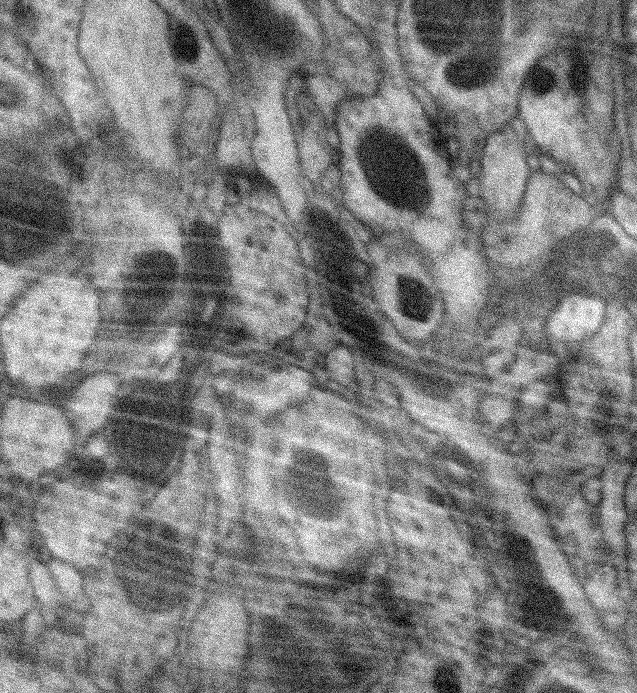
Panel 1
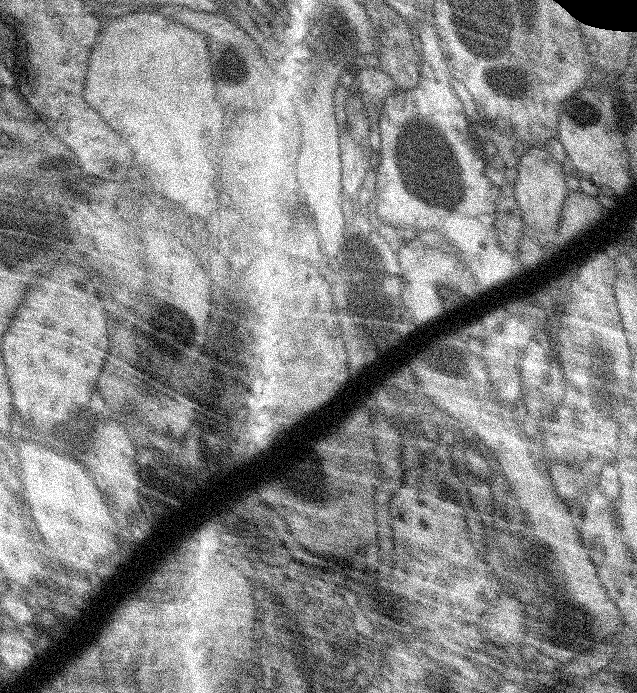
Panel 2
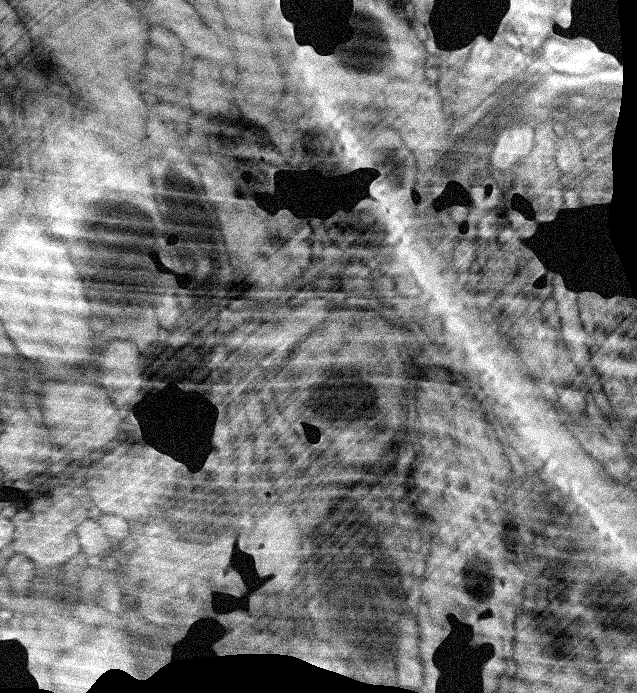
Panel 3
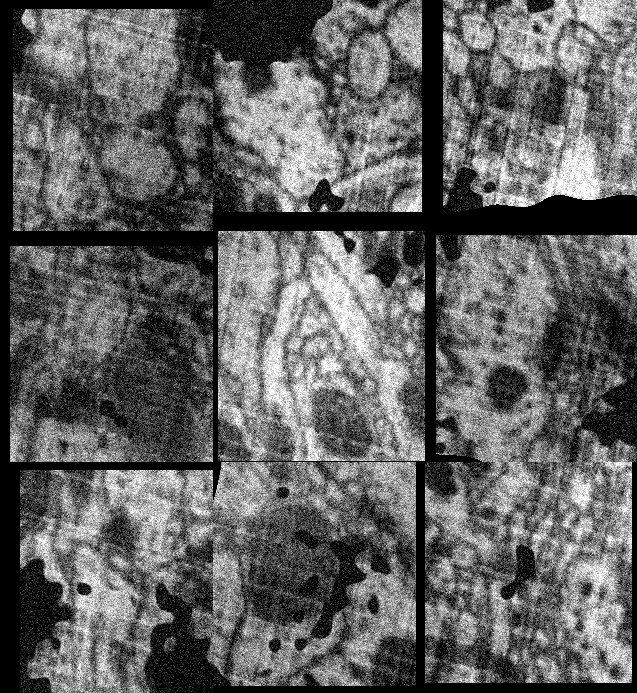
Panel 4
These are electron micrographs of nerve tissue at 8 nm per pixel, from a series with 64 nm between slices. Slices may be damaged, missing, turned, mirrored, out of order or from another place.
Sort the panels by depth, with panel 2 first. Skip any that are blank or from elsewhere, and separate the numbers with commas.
2, 1, 3, 4

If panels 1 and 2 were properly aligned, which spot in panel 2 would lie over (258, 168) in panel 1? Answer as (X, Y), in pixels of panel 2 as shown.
(301, 195)

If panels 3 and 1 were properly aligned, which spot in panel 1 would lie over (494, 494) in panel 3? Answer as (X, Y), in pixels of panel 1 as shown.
(475, 605)

